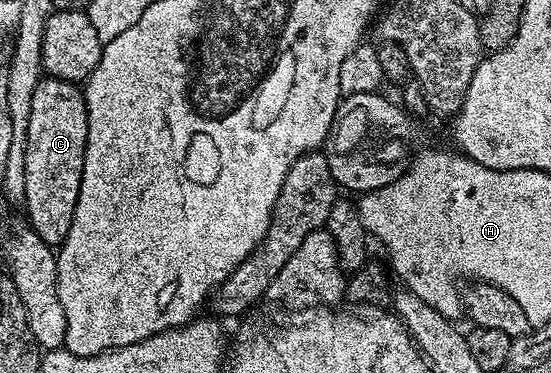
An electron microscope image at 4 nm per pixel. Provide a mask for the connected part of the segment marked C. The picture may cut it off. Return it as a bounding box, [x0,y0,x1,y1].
[22,80,88,245]

